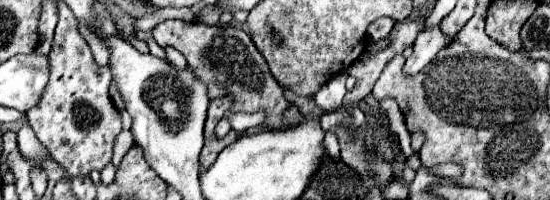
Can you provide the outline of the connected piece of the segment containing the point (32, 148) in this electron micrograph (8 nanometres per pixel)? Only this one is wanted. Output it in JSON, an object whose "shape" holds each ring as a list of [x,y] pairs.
{"shape":[[[23,125],[17,135],[19,135],[19,147],[21,147],[23,157],[31,159],[33,163],[41,163],[43,159],[49,157],[45,149],[39,149],[41,143],[39,143],[39,139],[35,139],[35,133],[31,131],[31,125]]]}

